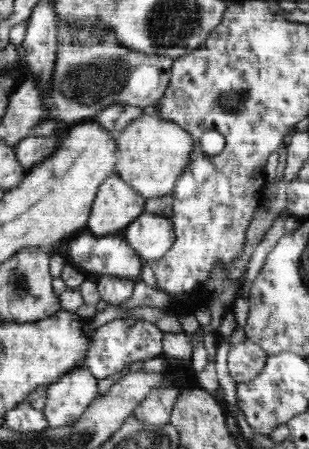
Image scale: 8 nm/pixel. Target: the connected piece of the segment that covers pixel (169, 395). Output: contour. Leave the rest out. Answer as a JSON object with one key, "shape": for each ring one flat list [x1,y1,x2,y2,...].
{"shape":[[177,386,158,387,151,390,140,404,138,404,133,415,142,424,154,426,166,426,171,422,171,414,178,396,184,393,183,388]]}

